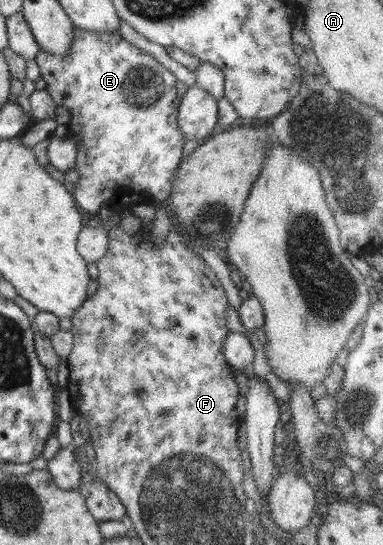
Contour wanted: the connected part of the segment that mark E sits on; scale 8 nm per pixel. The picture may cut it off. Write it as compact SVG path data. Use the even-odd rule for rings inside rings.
M74 26L73 34L72 52L69 52L67 56L57 56L49 54L45 50L40 50L37 56L35 56L35 61L37 61L37 65L41 69L41 78L46 82L46 92L55 101L56 105L65 106L71 114L67 127L73 132L73 140L78 147L74 168L80 175L79 180L75 183L75 189L72 194L77 206L97 216L103 204L117 211L131 209L133 205L137 204L165 202L167 196L173 192L173 180L175 180L175 174L177 174L177 166L179 166L184 156L183 144L186 139L181 134L179 126L177 126L178 108L175 107L174 103L174 100L177 98L175 88L177 84L176 76L167 70L152 54L129 43L120 34L113 34L113 32L89 32L89 30L83 30L79 26Z

